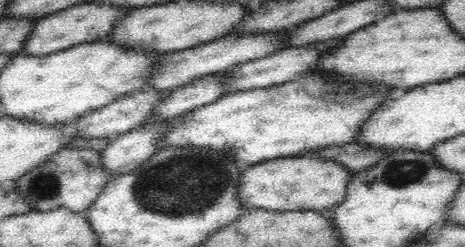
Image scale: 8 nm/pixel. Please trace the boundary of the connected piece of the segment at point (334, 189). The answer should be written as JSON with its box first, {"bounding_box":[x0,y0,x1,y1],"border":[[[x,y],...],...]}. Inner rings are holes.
{"bounding_box":[236,156,353,212],"border":[[[300,156],[287,158],[277,158],[250,167],[238,179],[236,194],[244,209],[266,209],[270,211],[296,211],[296,210],[316,210],[325,212],[343,203],[348,193],[349,177],[353,173],[348,173],[335,163],[319,159],[318,156]]]}

